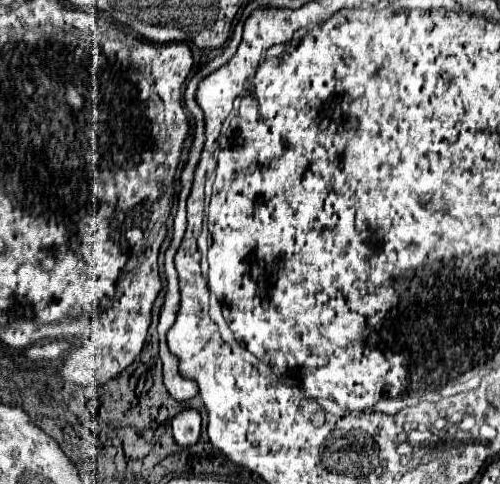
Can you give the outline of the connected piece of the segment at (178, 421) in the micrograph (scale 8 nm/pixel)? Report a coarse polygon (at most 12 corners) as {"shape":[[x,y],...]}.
{"shape":[[182,409],[172,419],[172,435],[180,447],[200,437],[200,413]]}

